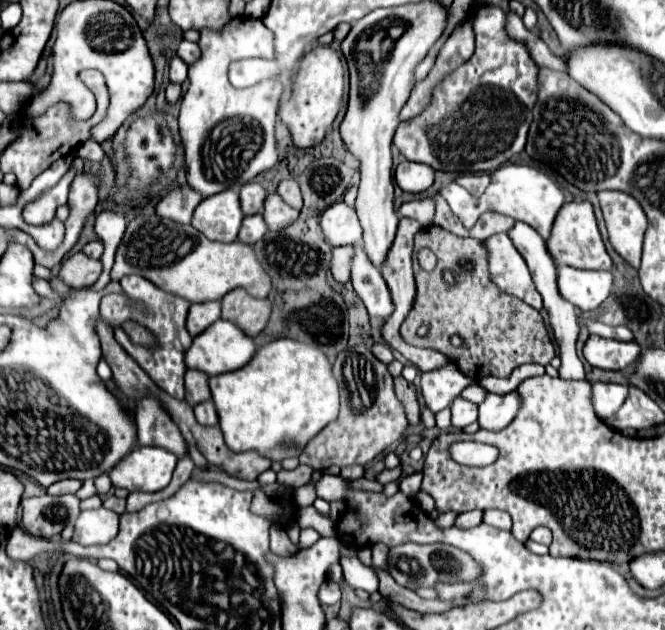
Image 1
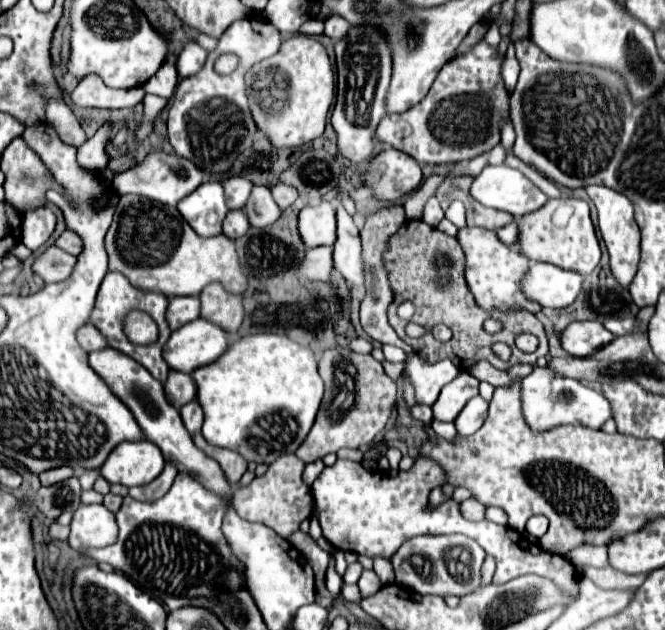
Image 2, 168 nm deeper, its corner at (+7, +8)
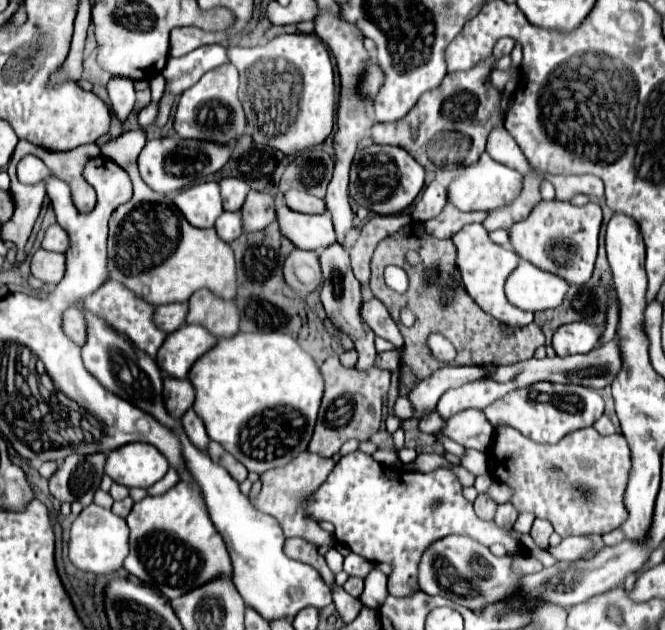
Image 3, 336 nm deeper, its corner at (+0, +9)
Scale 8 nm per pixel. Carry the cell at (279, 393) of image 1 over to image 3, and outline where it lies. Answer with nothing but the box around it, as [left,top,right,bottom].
[188,332,324,474]

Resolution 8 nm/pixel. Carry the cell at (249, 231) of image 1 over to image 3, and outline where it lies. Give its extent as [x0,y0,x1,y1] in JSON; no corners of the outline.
[214,212,242,242]

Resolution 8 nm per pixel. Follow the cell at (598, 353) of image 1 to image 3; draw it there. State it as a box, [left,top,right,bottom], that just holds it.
[552,324,602,356]

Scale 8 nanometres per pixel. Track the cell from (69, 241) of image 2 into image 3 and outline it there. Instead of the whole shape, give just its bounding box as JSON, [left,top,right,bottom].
[42,224,68,252]

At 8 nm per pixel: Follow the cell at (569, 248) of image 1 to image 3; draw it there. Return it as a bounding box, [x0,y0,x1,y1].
[510,200,602,286]

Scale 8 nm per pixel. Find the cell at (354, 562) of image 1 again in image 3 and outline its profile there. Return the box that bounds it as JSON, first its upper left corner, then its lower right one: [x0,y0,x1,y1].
[360,568,388,608]

